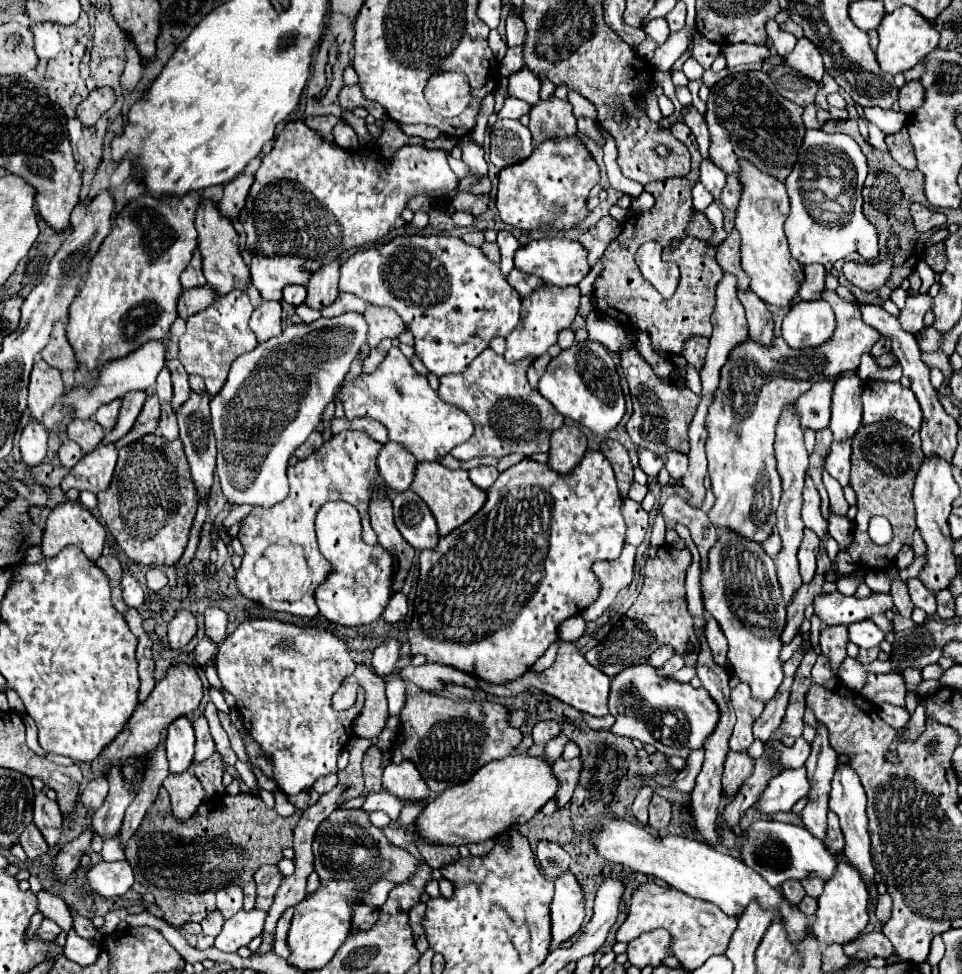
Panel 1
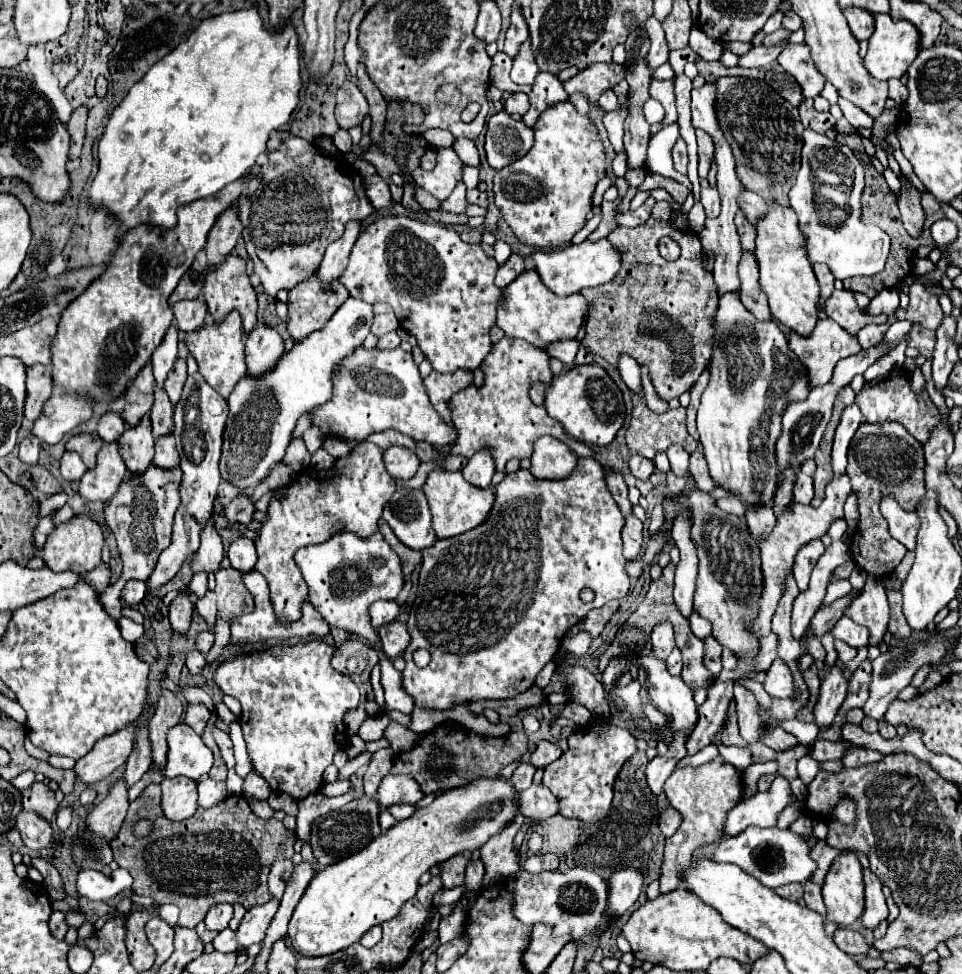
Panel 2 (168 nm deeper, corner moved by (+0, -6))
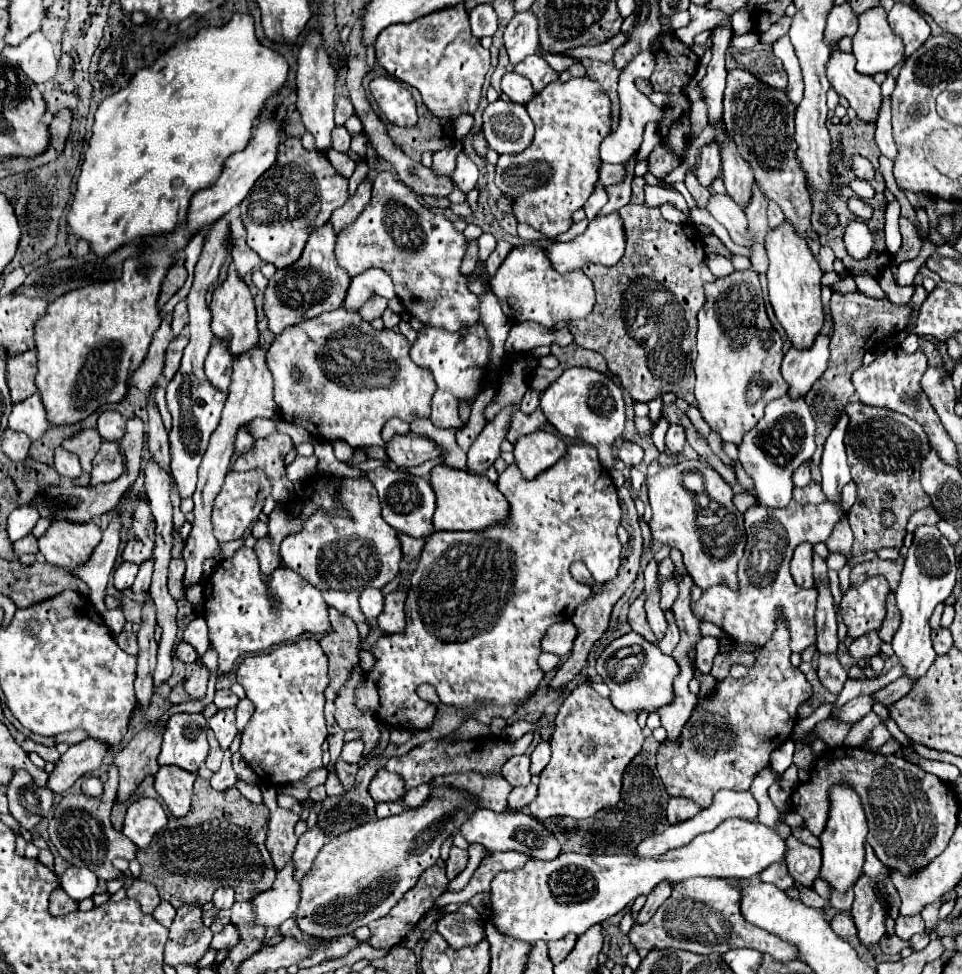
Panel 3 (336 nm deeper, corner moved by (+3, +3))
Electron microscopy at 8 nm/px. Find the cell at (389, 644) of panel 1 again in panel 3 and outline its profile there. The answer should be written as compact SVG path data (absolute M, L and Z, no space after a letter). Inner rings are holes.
M394 591L394 593L386 595L386 607L384 607L382 615L378 617L378 627L384 633L392 635L392 633L402 633L406 629L404 601L406 601L406 593L402 593L402 591Z

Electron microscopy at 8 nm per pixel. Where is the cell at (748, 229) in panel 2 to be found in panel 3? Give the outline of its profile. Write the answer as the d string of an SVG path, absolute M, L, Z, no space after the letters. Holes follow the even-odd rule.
M728 139L726 147L722 149L722 179L726 185L728 195L742 207L748 207L748 201L752 199L752 185L754 185L754 173L750 165L740 157L736 151L736 145L732 139Z

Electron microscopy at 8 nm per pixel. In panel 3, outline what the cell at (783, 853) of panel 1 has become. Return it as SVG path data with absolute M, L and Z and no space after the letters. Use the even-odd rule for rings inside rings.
M728 819L712 833L698 835L686 847L672 849L656 859L628 855L560 853L552 861L532 859L522 869L500 871L492 881L490 921L500 933L522 941L554 941L568 933L582 935L592 925L622 911L638 895L648 895L660 881L680 883L690 877L750 879L772 863L784 863L786 839L760 821Z

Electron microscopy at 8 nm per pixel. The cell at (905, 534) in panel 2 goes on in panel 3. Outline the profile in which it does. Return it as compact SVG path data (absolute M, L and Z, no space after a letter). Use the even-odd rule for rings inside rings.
M932 507L918 509L918 511L912 513L912 517L910 517L908 525L906 525L906 531L913 533L918 525L936 525L938 521L940 521L940 515L936 513L936 509L932 509Z

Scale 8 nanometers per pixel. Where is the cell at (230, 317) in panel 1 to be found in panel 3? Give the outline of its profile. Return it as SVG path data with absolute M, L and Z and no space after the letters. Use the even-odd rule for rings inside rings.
M218 339L204 363L204 371L206 377L212 385L216 385L216 389L226 391L230 385L230 375L232 375L232 353L228 349L228 341Z

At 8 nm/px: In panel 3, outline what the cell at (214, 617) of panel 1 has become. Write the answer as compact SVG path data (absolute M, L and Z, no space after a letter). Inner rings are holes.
M194 617L190 621L190 625L184 631L184 641L190 643L198 655L206 653L206 649L210 647L210 641L208 641L208 625L202 617Z

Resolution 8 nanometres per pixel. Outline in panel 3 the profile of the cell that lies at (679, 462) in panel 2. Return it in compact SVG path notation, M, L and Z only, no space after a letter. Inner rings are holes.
M670 425L668 433L666 433L666 447L668 447L668 451L674 453L674 455L678 455L678 453L682 453L684 443L686 443L684 429L680 425Z

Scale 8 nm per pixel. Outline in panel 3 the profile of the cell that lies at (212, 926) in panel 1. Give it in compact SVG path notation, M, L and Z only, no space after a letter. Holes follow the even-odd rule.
M220 887L220 889L214 893L212 903L214 903L216 909L230 909L232 903L234 903L234 891L228 889L228 887Z

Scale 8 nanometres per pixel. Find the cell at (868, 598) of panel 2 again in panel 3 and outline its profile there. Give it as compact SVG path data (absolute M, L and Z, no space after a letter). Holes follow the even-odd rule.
M866 633L864 637L856 639L852 645L850 645L850 655L854 659L870 659L874 655L880 653L880 637L878 633Z

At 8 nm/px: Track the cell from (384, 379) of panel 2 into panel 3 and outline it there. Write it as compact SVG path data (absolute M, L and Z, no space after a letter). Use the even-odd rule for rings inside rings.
M342 307L330 313L322 313L314 319L302 321L292 329L284 329L284 333L276 335L274 343L270 345L266 363L274 377L274 401L284 421L302 425L308 433L312 433L318 439L340 439L352 445L354 449L362 445L384 447L380 431L388 419L398 417L406 423L412 423L416 419L430 417L430 401L436 385L432 373L428 369L418 367L410 359L410 343L406 341L406 337L402 333L394 333L392 329L376 331L358 313L348 313ZM294 367L298 367L304 373L302 383L292 381L290 371Z

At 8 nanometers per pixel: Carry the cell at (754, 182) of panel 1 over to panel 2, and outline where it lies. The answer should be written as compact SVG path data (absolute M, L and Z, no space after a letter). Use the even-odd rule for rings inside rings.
M769 204L769 214L761 218L757 228L757 246L755 256L761 272L761 288L769 298L771 314L789 330L799 336L809 336L819 320L817 304L819 304L819 282L815 278L813 266L807 258L807 250L803 246L805 236L799 230L797 214L793 208L783 208L779 204Z

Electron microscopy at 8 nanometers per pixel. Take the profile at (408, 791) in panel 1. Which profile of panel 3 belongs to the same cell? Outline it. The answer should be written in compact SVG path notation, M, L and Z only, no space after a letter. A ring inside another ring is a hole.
M380 769L380 773L376 773L376 777L370 783L370 795L376 803L398 801L404 793L404 779L396 777L394 773L388 773L386 769Z

